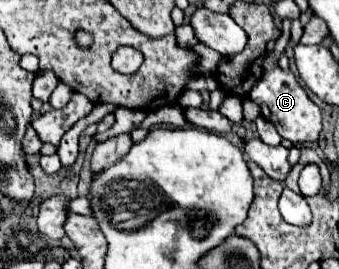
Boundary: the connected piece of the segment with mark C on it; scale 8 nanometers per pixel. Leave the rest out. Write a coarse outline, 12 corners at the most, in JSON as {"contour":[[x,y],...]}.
{"contour":[[290,69],[250,91],[290,143],[314,143],[322,113]]}

